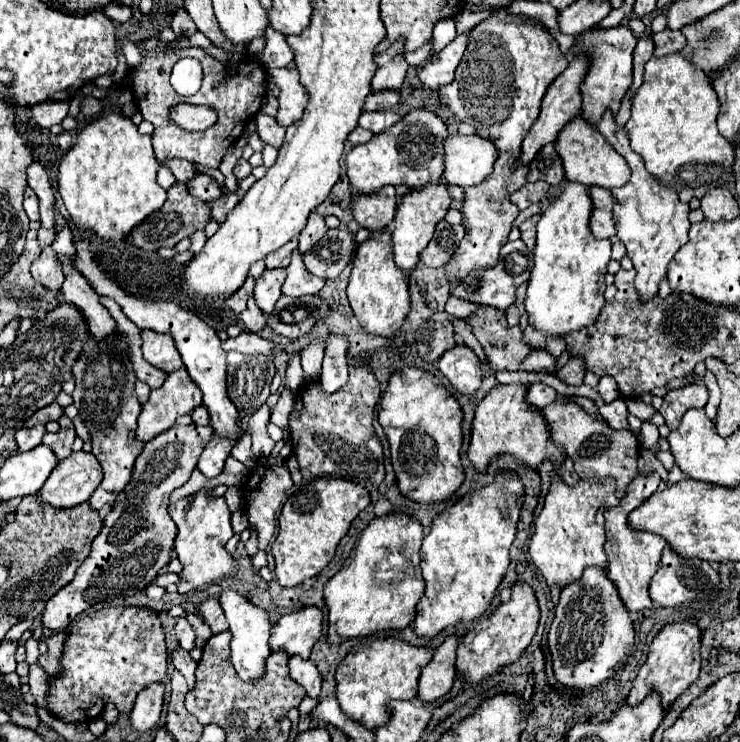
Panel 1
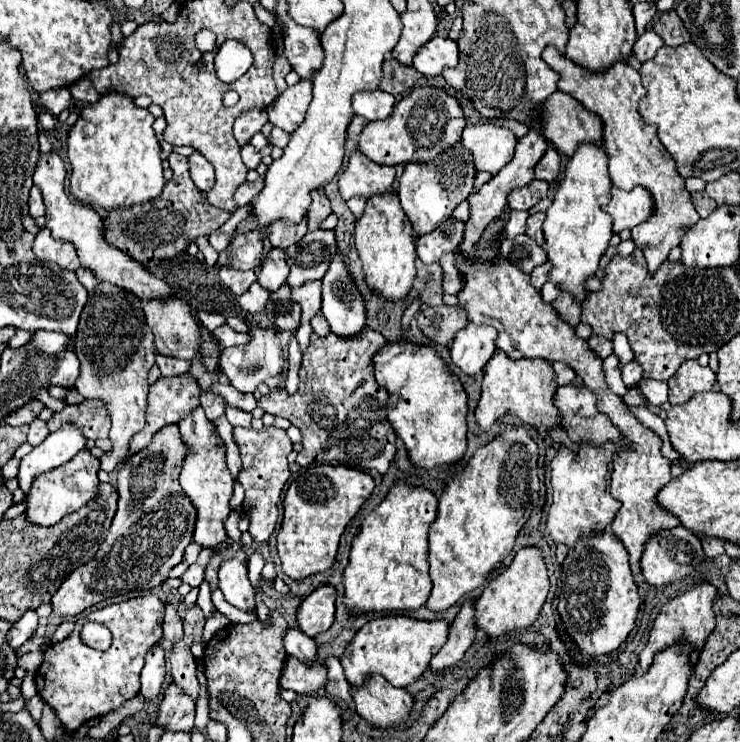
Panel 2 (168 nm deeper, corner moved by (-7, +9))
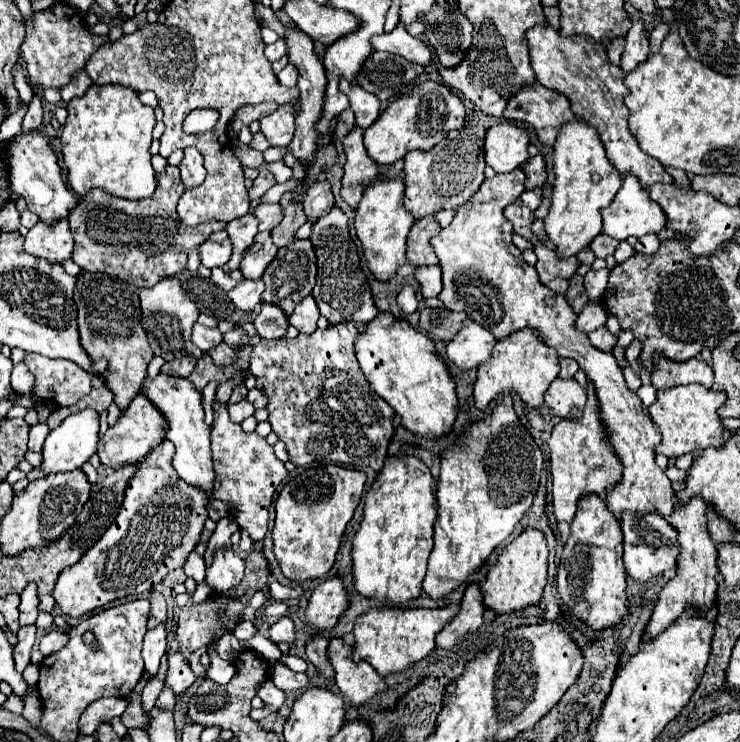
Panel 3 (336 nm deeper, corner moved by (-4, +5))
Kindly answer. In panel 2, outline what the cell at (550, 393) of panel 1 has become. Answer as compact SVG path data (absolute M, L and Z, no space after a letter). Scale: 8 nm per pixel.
M553 363L553 371L555 371L557 385L569 385L575 377L575 373L565 363Z

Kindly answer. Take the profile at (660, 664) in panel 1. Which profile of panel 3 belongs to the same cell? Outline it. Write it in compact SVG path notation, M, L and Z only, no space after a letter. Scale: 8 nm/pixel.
M692 497L686 505L680 505L672 511L666 521L678 531L678 549L680 555L676 559L676 575L670 579L664 589L658 595L656 609L652 613L652 619L648 623L646 635L656 637L658 631L664 631L670 623L674 623L676 617L684 611L684 607L694 607L698 611L708 611L716 597L716 545L710 539L710 533L706 529L706 501L702 497Z

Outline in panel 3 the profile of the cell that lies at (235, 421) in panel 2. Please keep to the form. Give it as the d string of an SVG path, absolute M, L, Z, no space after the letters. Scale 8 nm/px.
M240 399L238 403L230 405L228 411L230 411L230 419L232 419L234 423L242 423L242 421L244 421L246 417L250 417L256 409L254 409L254 405L252 405L248 399Z

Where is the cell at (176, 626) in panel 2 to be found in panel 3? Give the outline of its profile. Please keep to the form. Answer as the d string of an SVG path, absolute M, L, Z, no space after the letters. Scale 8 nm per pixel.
M156 589L150 591L150 617L148 617L148 627L156 627L158 623L166 621L166 601L162 597L162 593L158 593Z

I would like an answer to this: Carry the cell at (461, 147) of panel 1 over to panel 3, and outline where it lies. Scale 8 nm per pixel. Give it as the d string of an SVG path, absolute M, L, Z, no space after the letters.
M510 121L494 125L486 133L484 149L486 149L486 165L490 165L496 173L510 173L516 167L524 165L528 155L530 133Z

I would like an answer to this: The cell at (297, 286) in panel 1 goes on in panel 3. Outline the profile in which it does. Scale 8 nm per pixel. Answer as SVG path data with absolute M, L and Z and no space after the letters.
M308 295L296 309L294 313L290 315L288 323L292 327L296 327L298 331L316 331L316 321L320 317L320 311L318 311L318 305L314 301L312 295Z

